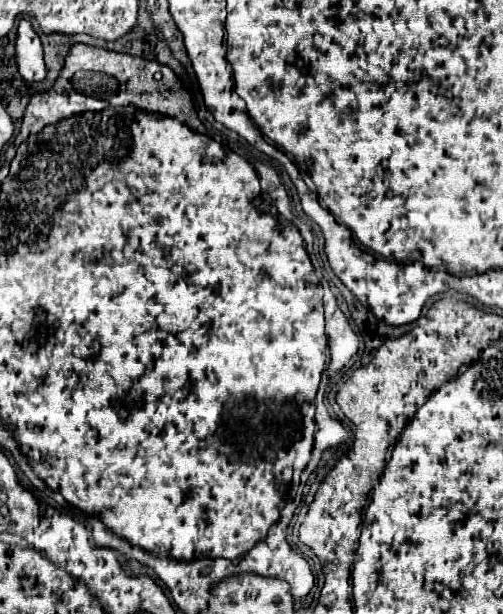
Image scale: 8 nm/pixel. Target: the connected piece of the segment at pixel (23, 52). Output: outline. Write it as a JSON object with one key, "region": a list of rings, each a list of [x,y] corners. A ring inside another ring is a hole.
{"region":[[[20,20],[20,24],[18,24],[16,60],[18,60],[18,72],[28,84],[42,82],[46,78],[42,44],[28,20]]]}

